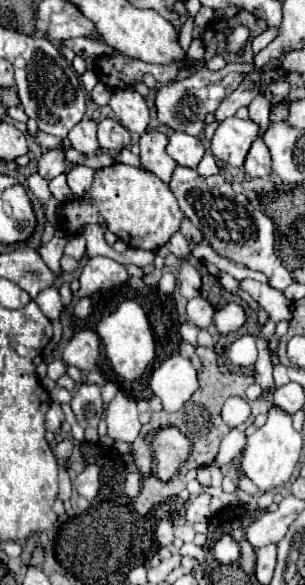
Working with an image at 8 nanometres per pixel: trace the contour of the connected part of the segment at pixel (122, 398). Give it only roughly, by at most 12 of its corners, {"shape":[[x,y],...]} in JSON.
{"shape":[[119,389],[105,409],[107,434],[133,443],[140,433],[136,400]]}

